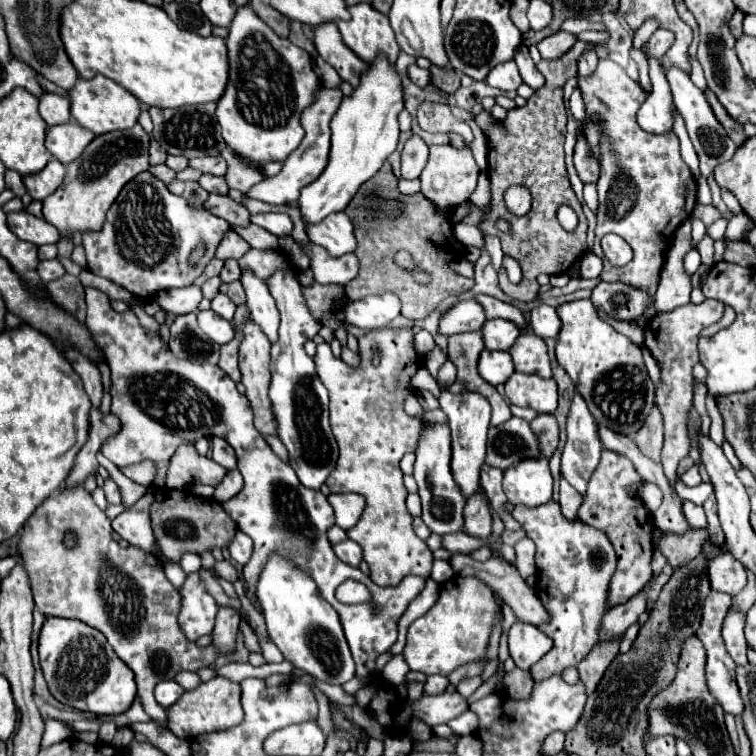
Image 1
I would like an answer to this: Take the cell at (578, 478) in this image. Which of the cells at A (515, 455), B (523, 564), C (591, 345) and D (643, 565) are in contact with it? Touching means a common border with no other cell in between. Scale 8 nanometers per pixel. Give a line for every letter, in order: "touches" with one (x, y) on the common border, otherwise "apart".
A: apart
B: apart
C: touches (587, 407)
D: touches (593, 472)

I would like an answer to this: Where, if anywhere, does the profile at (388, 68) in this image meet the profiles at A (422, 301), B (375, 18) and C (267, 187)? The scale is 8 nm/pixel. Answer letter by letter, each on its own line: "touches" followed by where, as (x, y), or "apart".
A: touches (362, 183)
B: touches (386, 58)
C: touches (328, 153)

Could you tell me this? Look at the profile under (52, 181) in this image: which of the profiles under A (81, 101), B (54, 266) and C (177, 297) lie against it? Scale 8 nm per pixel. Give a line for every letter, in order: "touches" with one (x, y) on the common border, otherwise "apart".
A: apart
B: apart
C: apart

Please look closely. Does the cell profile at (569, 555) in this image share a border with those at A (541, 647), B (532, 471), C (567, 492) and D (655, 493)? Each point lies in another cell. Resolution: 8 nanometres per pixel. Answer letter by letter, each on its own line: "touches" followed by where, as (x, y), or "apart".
A: touches (550, 647)
B: touches (532, 506)
C: touches (563, 514)
D: apart

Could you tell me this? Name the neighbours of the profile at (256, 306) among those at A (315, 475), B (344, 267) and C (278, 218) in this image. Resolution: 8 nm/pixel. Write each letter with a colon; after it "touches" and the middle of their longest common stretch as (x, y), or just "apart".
A: touches (276, 308)
B: apart
C: apart

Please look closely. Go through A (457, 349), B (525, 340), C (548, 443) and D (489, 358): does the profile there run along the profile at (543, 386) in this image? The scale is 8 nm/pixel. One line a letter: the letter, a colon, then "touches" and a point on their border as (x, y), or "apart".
A: touches (506, 399)
B: touches (533, 374)
C: touches (546, 412)
D: touches (508, 377)

